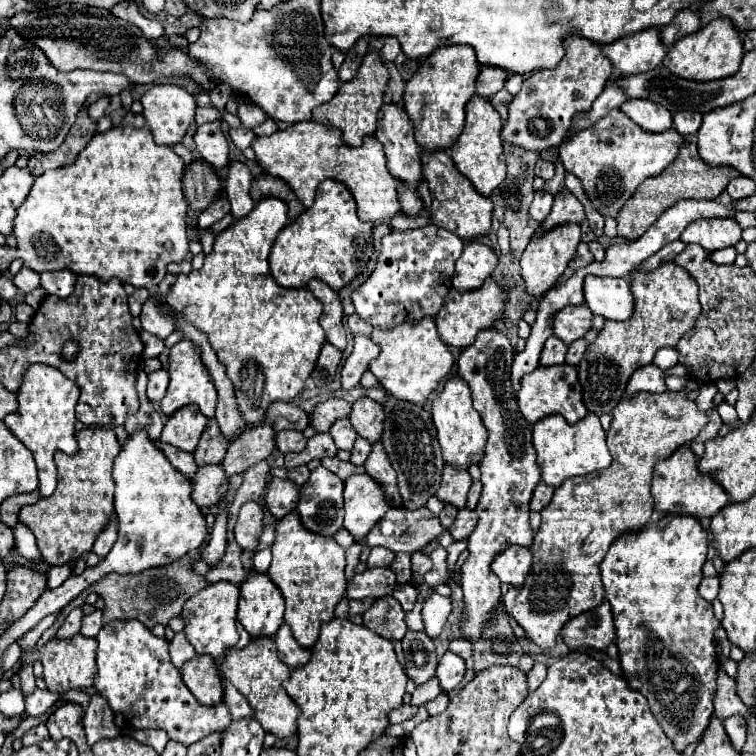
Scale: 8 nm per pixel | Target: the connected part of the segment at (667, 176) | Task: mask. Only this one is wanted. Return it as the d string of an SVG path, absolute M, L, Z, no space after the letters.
M684 143L680 147L678 157L674 159L674 163L670 167L666 167L666 171L662 171L660 175L648 177L646 181L642 181L640 187L636 189L636 193L620 209L620 213L616 217L618 235L628 241L634 241L634 239L642 237L642 233L646 233L646 229L650 225L654 225L654 221L678 199L716 199L726 189L730 179L734 179L734 177L740 177L738 169L710 167L700 159L700 155L696 151L696 143Z

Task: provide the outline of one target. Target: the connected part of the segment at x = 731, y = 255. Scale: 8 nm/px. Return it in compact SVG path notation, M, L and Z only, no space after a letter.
M726 247L726 249L718 249L712 253L712 259L716 263L734 263L736 259L736 249L734 247Z

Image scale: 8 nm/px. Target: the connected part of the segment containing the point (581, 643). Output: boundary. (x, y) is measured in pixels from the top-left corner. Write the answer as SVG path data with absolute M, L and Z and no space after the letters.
M604 599L598 607L590 609L588 613L574 617L570 623L562 627L560 635L572 651L576 649L604 651L616 637L610 603Z

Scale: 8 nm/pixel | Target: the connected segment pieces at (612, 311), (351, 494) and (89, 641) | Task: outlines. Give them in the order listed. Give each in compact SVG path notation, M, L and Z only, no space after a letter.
M586 277L586 305L594 315L612 321L628 321L634 313L634 297L628 279L616 277Z
M368 473L352 475L344 483L344 509L344 529L358 541L384 517L390 501Z
M80 633L74 635L70 641L48 641L44 647L38 651L24 651L20 663L22 665L32 665L34 661L40 661L44 665L44 681L48 685L48 691L62 693L62 691L84 691L94 687L94 677L96 677L96 657L97 641L95 638L82 637Z

